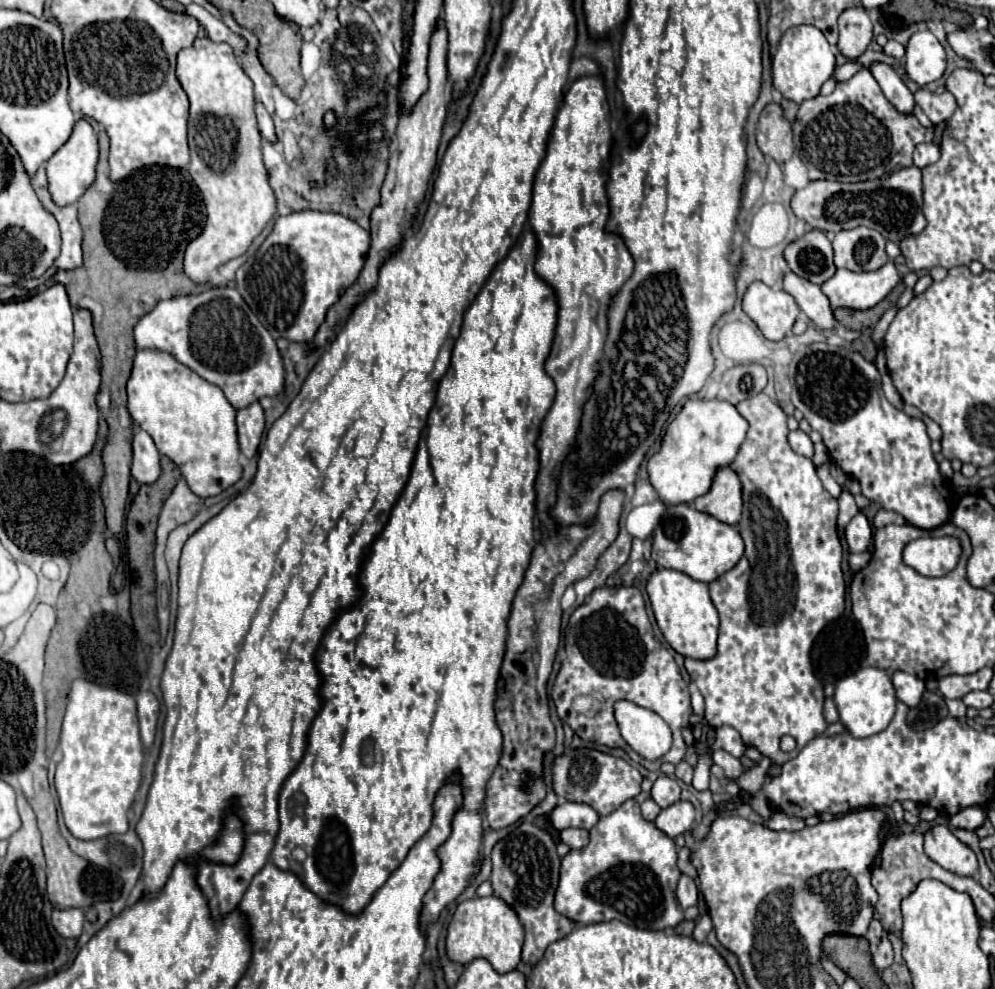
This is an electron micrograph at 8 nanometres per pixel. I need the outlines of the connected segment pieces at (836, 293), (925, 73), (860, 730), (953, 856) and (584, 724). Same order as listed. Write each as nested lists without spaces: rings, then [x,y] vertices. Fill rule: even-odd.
[[[887,262],[873,272],[837,270],[827,282],[821,284],[823,294],[829,298],[831,310],[867,310],[879,304],[899,282],[893,262]]]
[[[929,30],[911,36],[905,58],[907,76],[919,86],[939,80],[945,72],[945,50]]]
[[[863,666],[861,670],[843,678],[837,684],[835,704],[839,708],[839,720],[845,724],[845,728],[853,736],[865,738],[865,736],[873,736],[877,732],[883,732],[887,728],[887,724],[891,722],[891,718],[895,714],[895,704],[897,704],[891,676],[881,668]]]
[[[935,826],[925,832],[925,854],[945,870],[959,876],[977,876],[979,872],[975,852],[953,836],[947,826]]]
[[[603,586],[593,590],[589,600],[571,614],[565,632],[565,652],[567,658],[561,664],[553,686],[553,702],[559,718],[567,722],[581,740],[607,748],[623,748],[633,762],[653,772],[659,770],[663,762],[677,765],[684,759],[687,745],[681,736],[681,730],[693,728],[693,724],[689,722],[689,718],[693,716],[693,708],[689,702],[687,682],[683,680],[673,654],[655,640],[645,612],[645,600],[635,586]],[[591,692],[601,692],[605,698],[605,708],[599,714],[589,718],[571,710],[571,704],[577,696]],[[619,700],[629,700],[663,716],[673,737],[673,744],[667,754],[655,762],[649,762],[635,754],[629,744],[623,742],[613,712],[613,706]]]

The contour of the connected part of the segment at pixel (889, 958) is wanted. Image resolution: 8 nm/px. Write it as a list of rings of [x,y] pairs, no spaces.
[[[887,936],[881,938],[881,942],[877,946],[877,952],[873,954],[873,964],[875,964],[877,970],[883,970],[889,964],[893,964],[893,948],[891,948],[891,942],[889,942]]]

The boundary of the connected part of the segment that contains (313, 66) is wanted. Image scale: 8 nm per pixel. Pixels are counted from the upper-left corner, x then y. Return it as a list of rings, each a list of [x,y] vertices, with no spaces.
[[[312,39],[301,46],[301,70],[303,70],[303,76],[311,82],[311,78],[319,70],[319,66],[321,66],[321,48],[317,48]]]

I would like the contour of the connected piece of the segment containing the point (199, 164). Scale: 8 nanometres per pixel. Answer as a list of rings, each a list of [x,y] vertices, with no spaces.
[[[197,38],[189,48],[181,50],[181,52],[177,54],[177,70],[175,70],[175,72],[177,72],[177,78],[179,78],[183,90],[185,90],[187,96],[189,96],[189,102],[191,102],[191,118],[189,118],[191,166],[189,166],[189,172],[191,172],[191,178],[195,180],[195,184],[197,184],[201,196],[203,196],[203,206],[205,206],[205,210],[207,210],[205,226],[203,226],[201,234],[199,234],[195,240],[189,242],[189,246],[187,246],[187,250],[185,250],[185,260],[183,260],[183,264],[185,264],[185,274],[187,274],[193,282],[207,282],[207,280],[209,280],[209,274],[211,274],[215,268],[219,268],[219,266],[225,264],[227,260],[233,260],[233,258],[245,254],[247,248],[251,246],[251,242],[255,240],[255,236],[259,236],[261,230],[269,224],[269,220],[271,220],[273,214],[275,214],[275,194],[273,194],[273,190],[271,190],[269,184],[267,184],[267,170],[265,170],[265,164],[263,164],[263,160],[261,160],[261,136],[259,136],[259,130],[257,130],[257,120],[255,120],[255,110],[253,110],[253,106],[255,106],[253,82],[251,82],[251,78],[243,72],[241,64],[239,64],[237,58],[233,56],[233,50],[229,48],[229,44],[213,44],[213,42],[207,40],[207,38]]]

